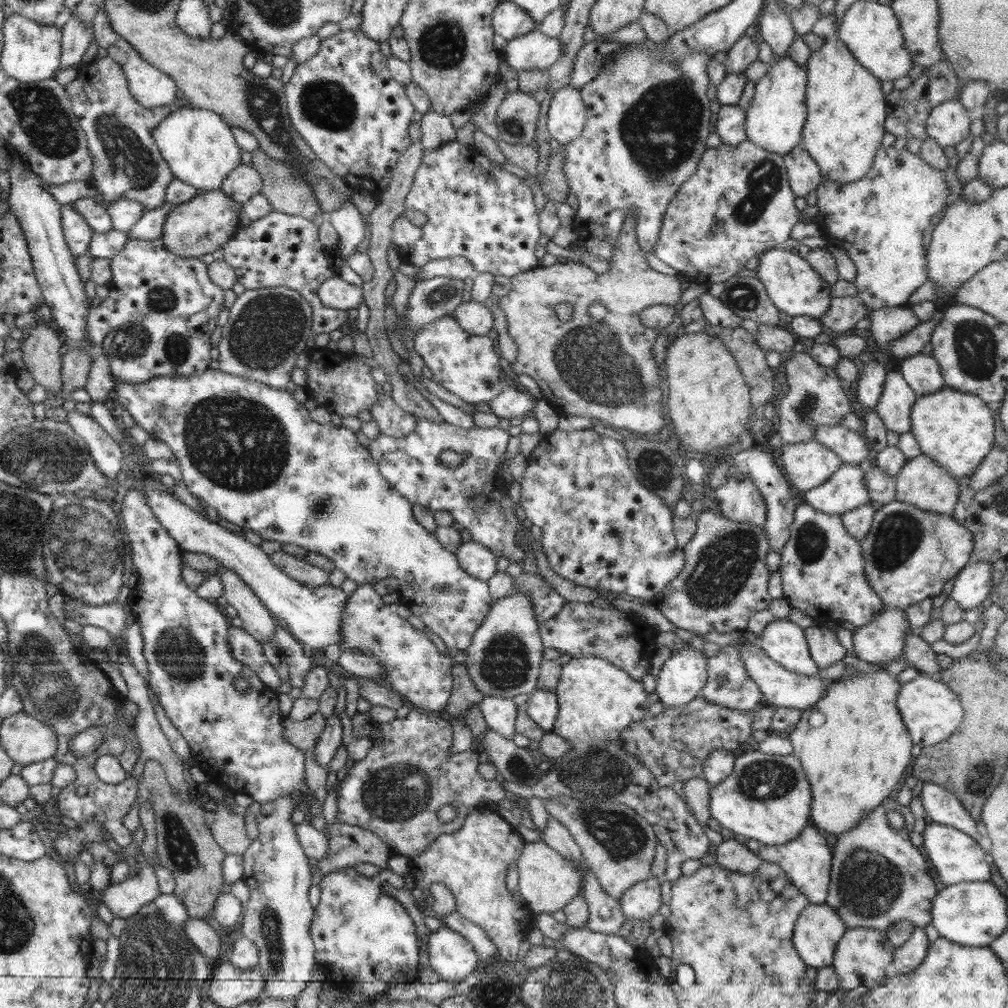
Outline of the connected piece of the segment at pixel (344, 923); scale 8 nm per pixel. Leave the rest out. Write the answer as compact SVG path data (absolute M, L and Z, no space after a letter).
M352 867L324 875L319 884L320 902L314 908L314 918L309 930L316 949L315 959L322 964L321 970L327 977L329 985L343 992L360 993L364 995L365 1000L369 1001L386 992L390 984L419 980L420 947L416 926L404 906L382 891L384 882L394 888L411 888L405 884L405 876L393 873L389 869L384 869L372 877L361 875Z

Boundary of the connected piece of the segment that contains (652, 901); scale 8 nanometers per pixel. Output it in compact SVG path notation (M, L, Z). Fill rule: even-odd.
M650 877L646 880L637 882L634 886L630 886L624 896L620 896L620 905L625 918L650 921L654 914L659 914L659 908L662 906L662 892L660 891L661 878Z

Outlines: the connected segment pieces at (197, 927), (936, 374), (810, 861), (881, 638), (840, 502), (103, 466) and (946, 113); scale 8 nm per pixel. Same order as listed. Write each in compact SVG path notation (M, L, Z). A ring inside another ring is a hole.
M189 917L184 922L184 931L188 935L188 939L192 941L198 951L202 953L208 960L216 959L220 954L221 943L220 936L208 922L198 918Z
M924 353L906 357L899 372L918 397L946 388L938 361Z
M809 824L798 838L782 845L767 845L749 838L746 846L756 853L763 861L778 864L786 873L789 882L806 895L814 904L824 904L827 900L831 880L832 838L818 830L814 824Z
M887 608L866 626L853 632L854 654L867 663L890 663L903 658L905 641L912 629L905 610Z
M843 463L824 484L806 492L802 502L824 513L841 515L857 506L870 504L870 492L859 465Z
M73 410L68 412L67 416L68 420L66 422L88 443L90 457L94 459L96 467L106 477L115 477L124 466L120 442L112 438L90 414L82 414Z
M953 99L936 106L928 116L926 133L928 138L934 138L939 146L957 147L971 135L969 111L958 101Z

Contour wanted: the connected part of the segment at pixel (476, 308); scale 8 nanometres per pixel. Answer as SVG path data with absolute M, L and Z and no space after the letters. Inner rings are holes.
M469 301L459 302L452 316L460 323L460 326L470 334L480 337L488 335L494 328L494 317L492 310L484 303Z

